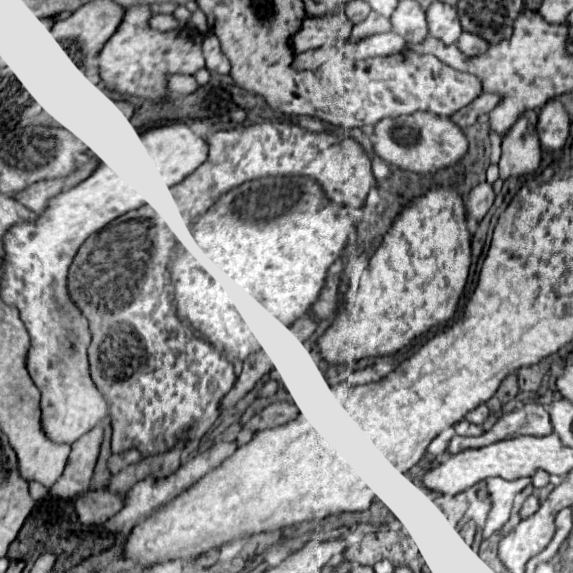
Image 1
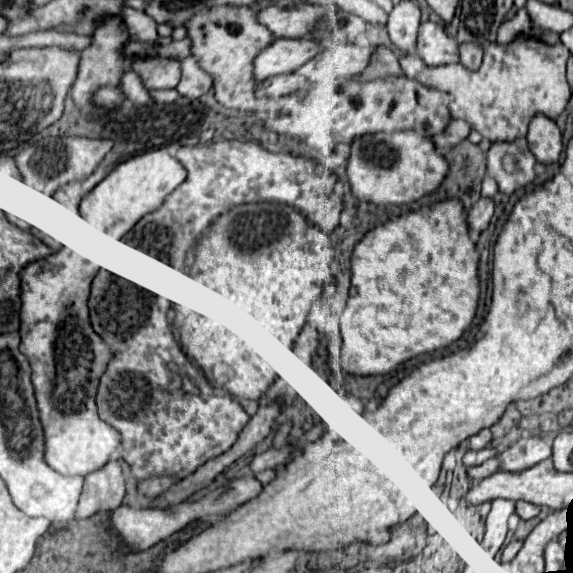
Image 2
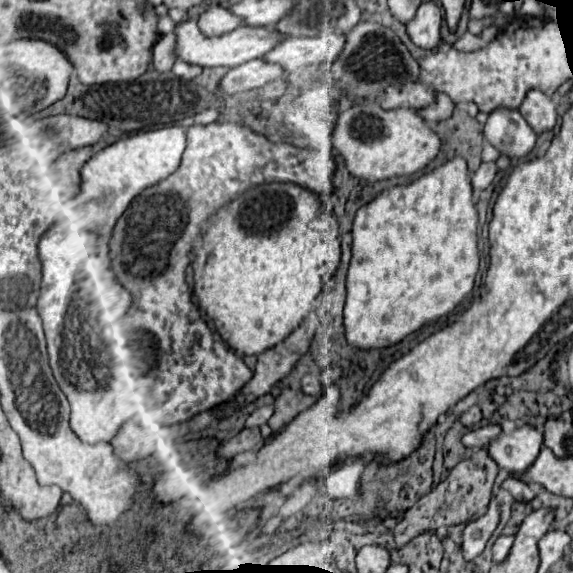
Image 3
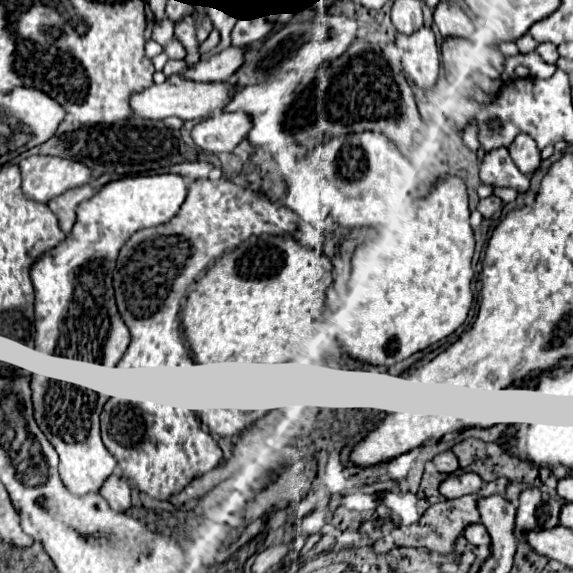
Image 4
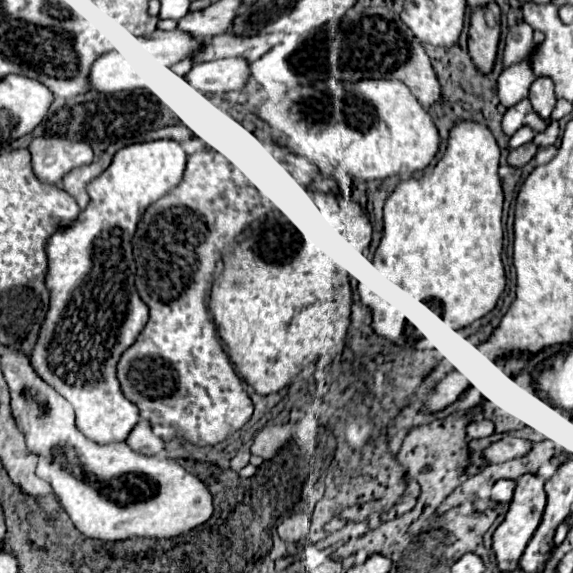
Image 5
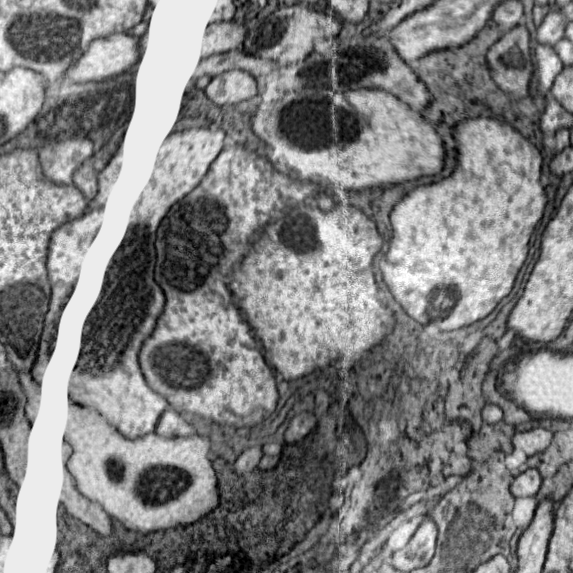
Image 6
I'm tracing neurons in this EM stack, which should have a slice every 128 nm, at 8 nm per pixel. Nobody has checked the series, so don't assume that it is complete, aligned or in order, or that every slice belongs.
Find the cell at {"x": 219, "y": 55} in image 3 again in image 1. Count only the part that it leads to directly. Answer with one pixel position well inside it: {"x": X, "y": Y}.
{"x": 313, "y": 33}

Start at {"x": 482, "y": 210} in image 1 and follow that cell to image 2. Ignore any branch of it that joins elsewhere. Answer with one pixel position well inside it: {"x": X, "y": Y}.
{"x": 479, "y": 218}

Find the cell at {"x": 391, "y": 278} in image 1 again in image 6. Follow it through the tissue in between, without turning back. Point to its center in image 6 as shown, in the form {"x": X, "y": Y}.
{"x": 462, "y": 244}

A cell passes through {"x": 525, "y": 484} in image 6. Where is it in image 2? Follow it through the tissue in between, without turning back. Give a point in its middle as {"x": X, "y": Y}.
{"x": 525, "y": 510}

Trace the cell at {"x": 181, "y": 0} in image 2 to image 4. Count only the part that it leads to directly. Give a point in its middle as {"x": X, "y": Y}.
{"x": 175, "y": 51}

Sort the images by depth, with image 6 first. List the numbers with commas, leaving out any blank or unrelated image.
6, 5, 4, 3, 2, 1

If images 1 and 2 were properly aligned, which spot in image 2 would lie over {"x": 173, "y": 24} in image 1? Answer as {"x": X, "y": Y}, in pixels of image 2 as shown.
{"x": 143, "y": 50}

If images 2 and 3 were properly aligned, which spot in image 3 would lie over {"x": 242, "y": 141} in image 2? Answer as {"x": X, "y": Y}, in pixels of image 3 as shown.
{"x": 241, "y": 123}

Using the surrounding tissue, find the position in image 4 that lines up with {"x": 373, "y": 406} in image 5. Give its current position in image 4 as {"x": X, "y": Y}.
{"x": 360, "y": 433}

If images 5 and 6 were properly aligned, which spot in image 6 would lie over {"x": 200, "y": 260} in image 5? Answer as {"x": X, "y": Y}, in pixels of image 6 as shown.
{"x": 212, "y": 247}

